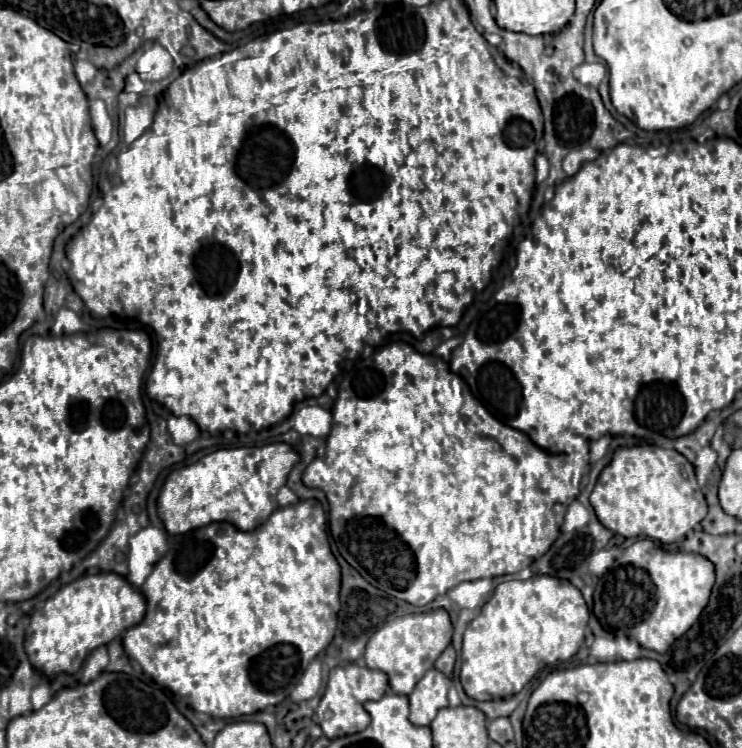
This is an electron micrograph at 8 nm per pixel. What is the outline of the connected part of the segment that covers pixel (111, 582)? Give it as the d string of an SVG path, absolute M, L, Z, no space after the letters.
M114 572L84 574L78 580L62 586L46 600L44 608L32 614L24 640L26 654L32 666L50 678L60 672L76 674L84 658L94 648L112 642L130 626L140 624L144 610L144 594L140 594L138 588L134 588L124 576Z

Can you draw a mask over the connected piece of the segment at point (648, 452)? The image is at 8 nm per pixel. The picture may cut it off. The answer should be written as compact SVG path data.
M630 446L618 448L612 456L612 462L600 472L598 482L590 495L590 504L598 516L598 520L612 532L624 538L652 538L662 544L672 544L684 540L686 532L690 532L696 524L700 524L706 516L706 498L696 482L694 466L676 450L666 450L660 446Z

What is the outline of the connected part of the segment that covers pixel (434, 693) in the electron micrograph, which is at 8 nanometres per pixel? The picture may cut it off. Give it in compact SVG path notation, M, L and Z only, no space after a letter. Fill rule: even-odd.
M430 668L416 684L410 698L410 722L416 726L430 726L440 708L448 706L448 690L452 680L436 668Z

